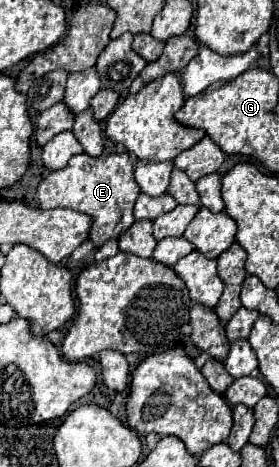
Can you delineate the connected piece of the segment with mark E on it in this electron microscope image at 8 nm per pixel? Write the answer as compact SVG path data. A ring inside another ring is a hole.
M127 151L113 153L103 157L91 157L87 153L79 153L71 157L67 167L59 171L51 171L41 185L37 187L37 201L41 209L69 207L81 213L91 215L93 227L89 239L101 247L109 239L119 239L133 223L133 205L139 195L139 185L133 175L133 159Z

